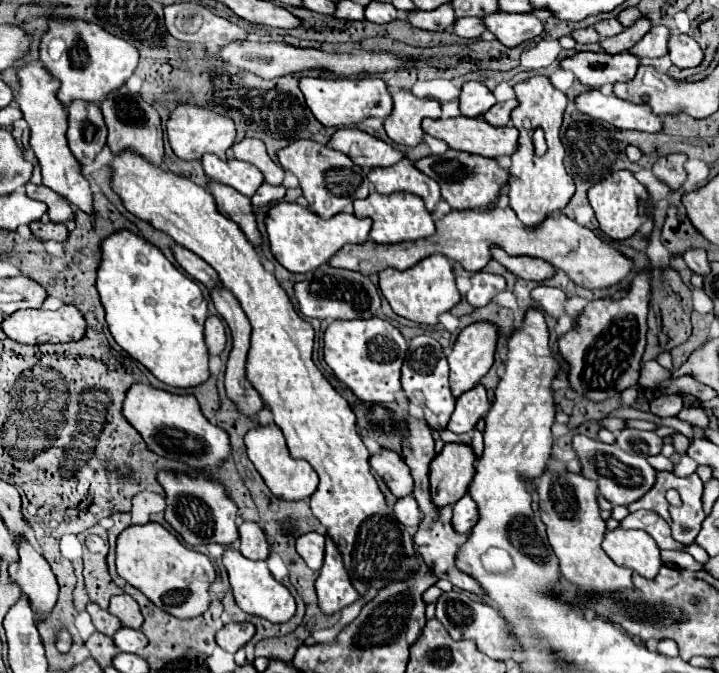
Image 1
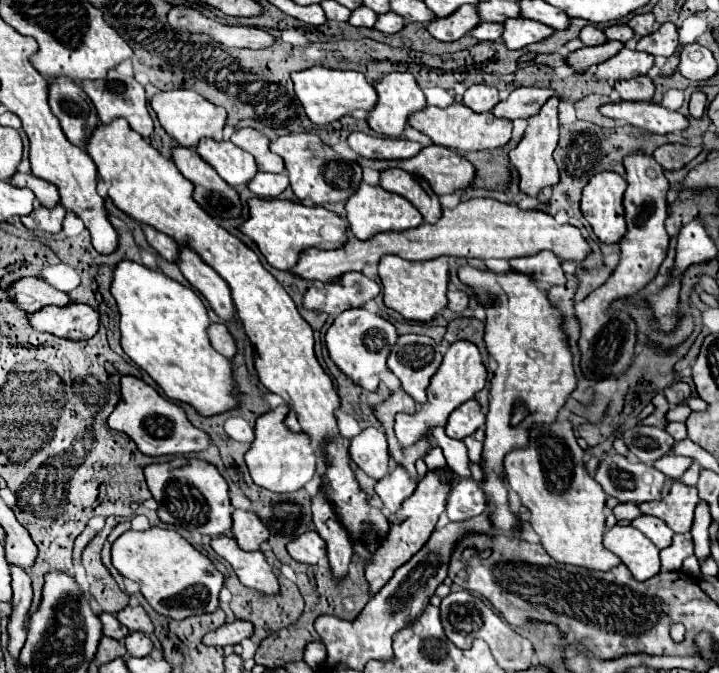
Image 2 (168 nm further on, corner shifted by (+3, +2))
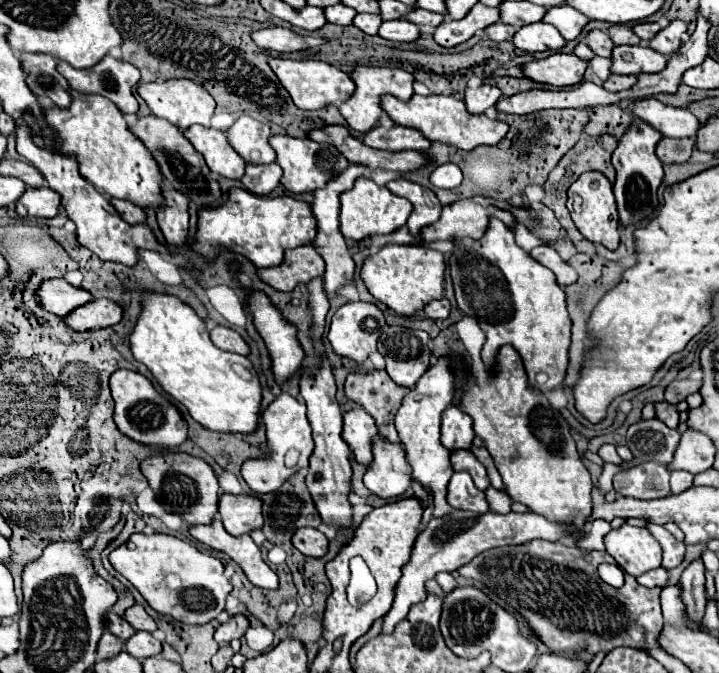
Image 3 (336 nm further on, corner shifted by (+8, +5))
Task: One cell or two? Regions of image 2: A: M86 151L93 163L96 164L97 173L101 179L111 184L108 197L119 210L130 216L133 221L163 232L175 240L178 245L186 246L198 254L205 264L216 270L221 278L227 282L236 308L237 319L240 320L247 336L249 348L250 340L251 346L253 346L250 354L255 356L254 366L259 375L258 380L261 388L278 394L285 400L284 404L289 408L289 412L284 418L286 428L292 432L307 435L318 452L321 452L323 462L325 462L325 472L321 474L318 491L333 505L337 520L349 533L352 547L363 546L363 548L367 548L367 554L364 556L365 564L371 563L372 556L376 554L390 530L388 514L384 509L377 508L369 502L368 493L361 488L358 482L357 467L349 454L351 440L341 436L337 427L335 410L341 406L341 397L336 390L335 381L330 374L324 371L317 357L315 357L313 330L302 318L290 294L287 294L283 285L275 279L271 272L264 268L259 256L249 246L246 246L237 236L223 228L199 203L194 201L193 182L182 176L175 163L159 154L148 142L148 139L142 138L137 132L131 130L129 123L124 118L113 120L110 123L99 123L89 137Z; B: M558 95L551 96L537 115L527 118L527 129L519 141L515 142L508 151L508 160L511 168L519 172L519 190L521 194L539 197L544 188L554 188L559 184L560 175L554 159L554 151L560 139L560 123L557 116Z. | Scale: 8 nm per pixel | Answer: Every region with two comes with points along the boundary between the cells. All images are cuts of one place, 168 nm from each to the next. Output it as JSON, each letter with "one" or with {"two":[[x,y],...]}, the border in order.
{"A":"one","B":"one"}

